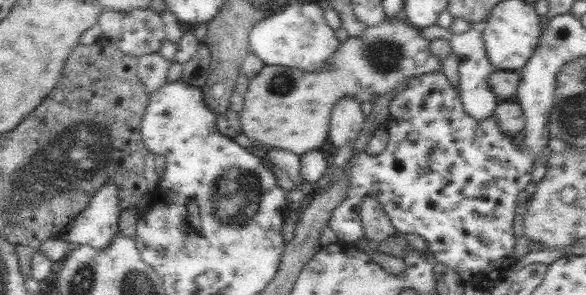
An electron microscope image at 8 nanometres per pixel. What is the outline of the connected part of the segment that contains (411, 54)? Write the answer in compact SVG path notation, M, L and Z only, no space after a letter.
M386 18L377 27L367 26L361 37L349 37L345 43L341 43L333 55L333 61L319 71L305 73L301 69L285 66L264 66L255 78L249 80L243 110L239 114L241 132L261 145L289 150L301 156L304 152L319 149L325 143L330 130L331 112L345 96L355 98L361 105L367 101L375 102L399 88L405 80L437 71L442 71L442 63L431 52L430 41L421 35L421 29Z

